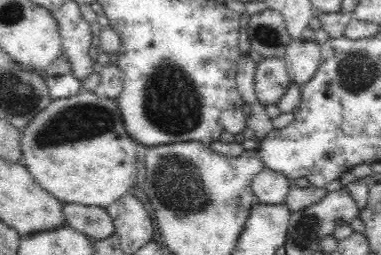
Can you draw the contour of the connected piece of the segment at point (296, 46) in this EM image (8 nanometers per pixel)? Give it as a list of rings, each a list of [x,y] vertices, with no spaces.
[[[303,37],[292,39],[291,44],[286,48],[284,60],[289,70],[290,81],[301,87],[321,61],[319,44],[313,39],[307,41]]]

